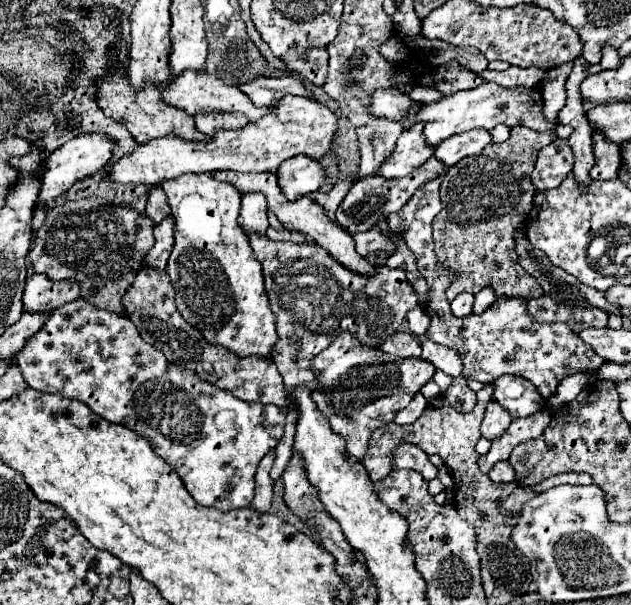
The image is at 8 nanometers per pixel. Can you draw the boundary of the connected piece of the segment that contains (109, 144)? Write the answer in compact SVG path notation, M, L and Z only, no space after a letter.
M82 133L56 151L48 153L46 157L46 171L42 175L42 187L40 187L40 199L38 205L46 205L54 201L58 195L66 193L78 179L84 179L88 175L98 173L110 159L112 159L112 149L116 145L116 139L104 133Z

